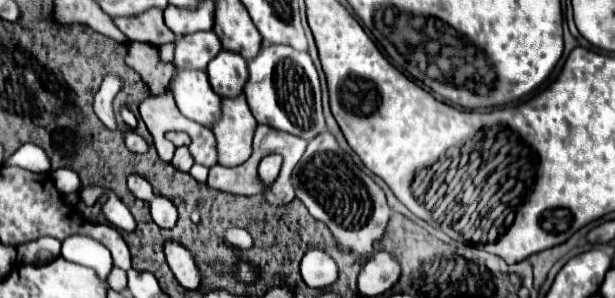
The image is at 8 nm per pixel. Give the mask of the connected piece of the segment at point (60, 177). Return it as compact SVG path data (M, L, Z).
M61 168L61 170L55 170L53 174L53 180L55 180L55 186L61 194L71 194L71 192L79 192L81 190L81 182L79 182L79 176L69 170L69 168Z

